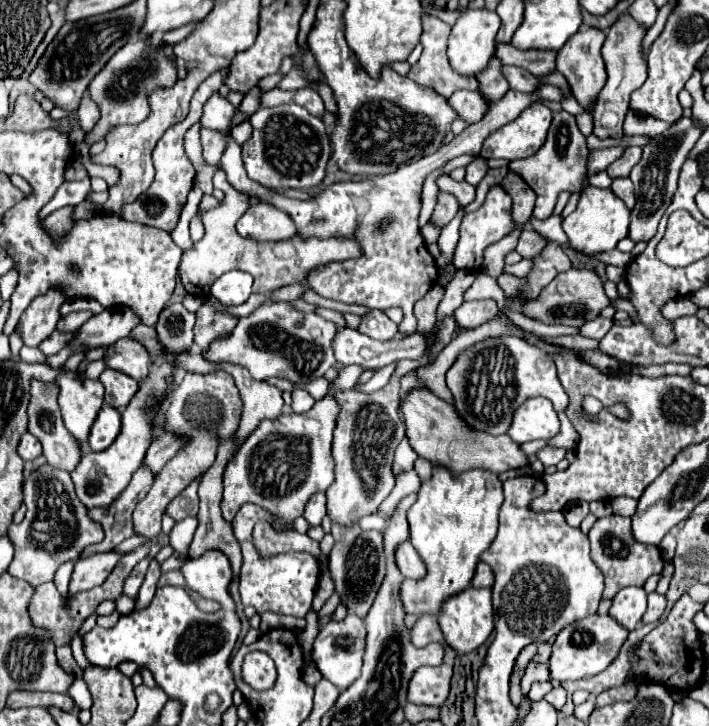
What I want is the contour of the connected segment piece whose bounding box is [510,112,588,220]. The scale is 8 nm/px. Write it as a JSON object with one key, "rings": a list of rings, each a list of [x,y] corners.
{"rings":[[[556,112],[542,148],[530,158],[510,162],[510,170],[520,174],[538,196],[534,206],[534,218],[538,220],[550,218],[556,206],[556,198],[562,190],[582,190],[582,182],[586,180],[586,160],[588,160],[586,138],[580,134],[574,116],[568,112]]]}

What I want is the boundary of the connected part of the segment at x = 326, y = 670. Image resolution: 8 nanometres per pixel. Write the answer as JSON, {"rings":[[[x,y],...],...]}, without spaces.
{"rings":[[[348,614],[340,622],[328,622],[326,626],[322,626],[312,650],[312,660],[318,672],[322,674],[322,678],[330,680],[338,688],[348,688],[360,676],[362,656],[364,656],[364,638],[366,638],[364,620],[360,620],[354,614]]]}

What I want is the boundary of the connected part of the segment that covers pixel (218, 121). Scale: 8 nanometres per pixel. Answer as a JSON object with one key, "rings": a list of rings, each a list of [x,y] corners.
{"rings":[[[214,94],[206,104],[204,104],[204,116],[202,116],[202,126],[212,128],[212,130],[226,130],[232,116],[234,116],[234,106],[222,98],[220,94]]]}

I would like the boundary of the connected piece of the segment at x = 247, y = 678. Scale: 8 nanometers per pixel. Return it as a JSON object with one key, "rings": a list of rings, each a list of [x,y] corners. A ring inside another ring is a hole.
{"rings":[[[251,652],[246,655],[242,664],[242,680],[254,690],[268,690],[276,682],[276,668],[264,652]],[[258,656],[258,658],[252,658]]]}

